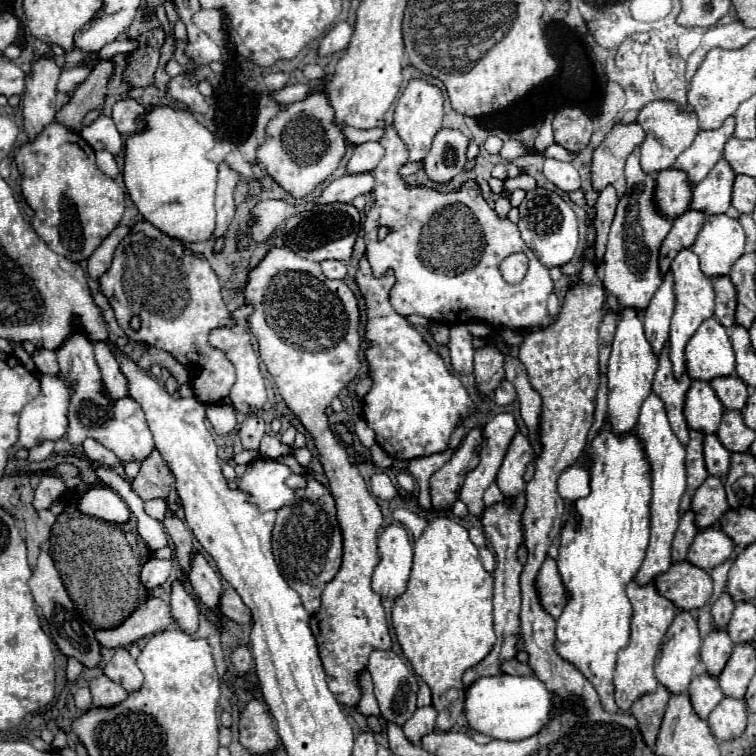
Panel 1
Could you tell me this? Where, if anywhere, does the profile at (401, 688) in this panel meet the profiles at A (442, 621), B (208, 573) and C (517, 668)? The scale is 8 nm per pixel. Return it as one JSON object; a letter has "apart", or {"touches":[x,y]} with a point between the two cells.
{"A":{"touches":[411,669]},"B":"apart","C":"apart"}

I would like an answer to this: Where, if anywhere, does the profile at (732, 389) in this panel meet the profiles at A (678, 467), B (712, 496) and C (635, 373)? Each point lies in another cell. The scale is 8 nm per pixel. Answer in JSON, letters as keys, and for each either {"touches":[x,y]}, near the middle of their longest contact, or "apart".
{"A":"apart","B":"apart","C":"apart"}

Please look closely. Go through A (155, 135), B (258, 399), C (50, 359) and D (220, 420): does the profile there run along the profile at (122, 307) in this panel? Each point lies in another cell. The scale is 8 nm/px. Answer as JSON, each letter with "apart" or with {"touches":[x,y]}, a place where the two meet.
{"A":{"touches":[165,232]},"B":{"touches":[226,354]},"C":"apart","D":{"touches":[219,403]}}

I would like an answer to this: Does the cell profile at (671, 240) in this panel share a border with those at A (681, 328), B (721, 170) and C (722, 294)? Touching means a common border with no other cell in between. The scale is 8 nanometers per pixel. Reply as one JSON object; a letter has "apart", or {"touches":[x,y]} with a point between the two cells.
{"A":{"touches":[677,254]},"B":{"touches":[699,210]},"C":"apart"}

